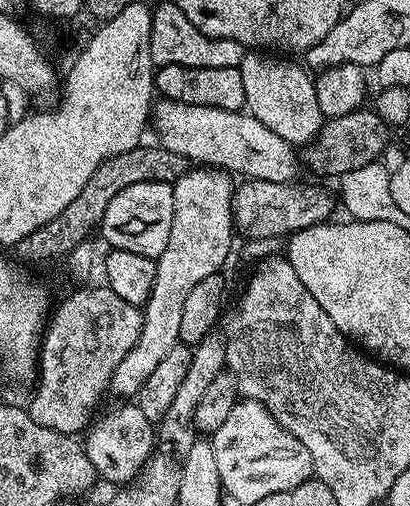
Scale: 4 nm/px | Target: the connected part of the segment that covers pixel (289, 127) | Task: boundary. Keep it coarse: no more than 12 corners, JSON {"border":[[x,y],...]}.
{"border":[[248,52],[247,111],[300,148],[326,119],[297,61]]}

